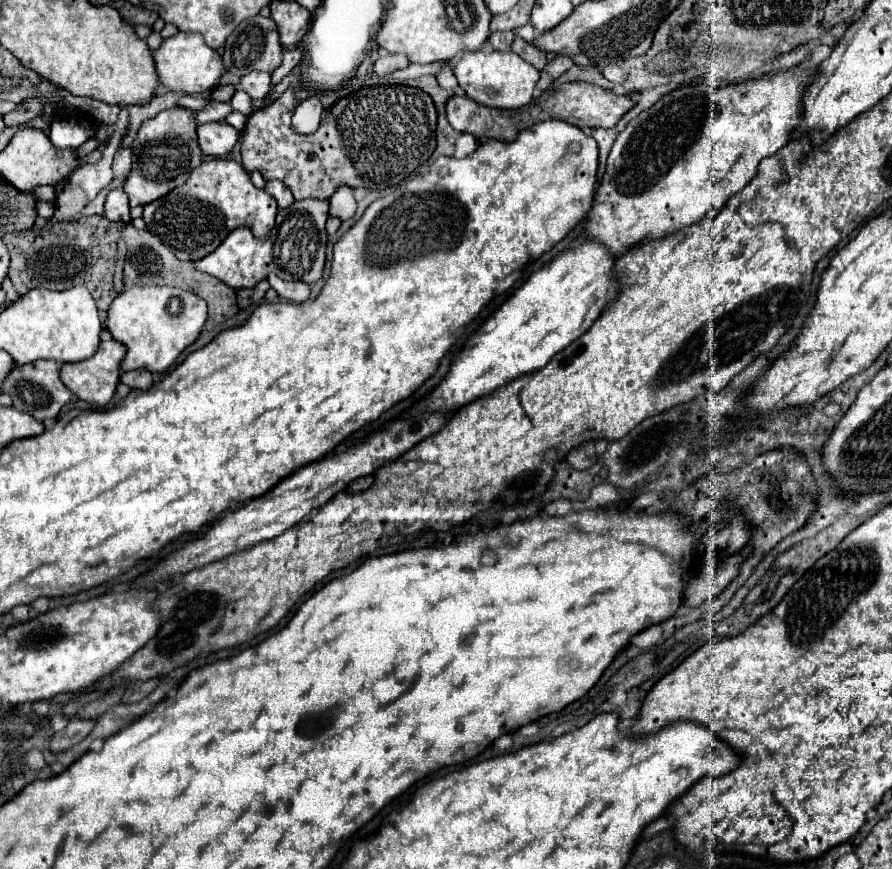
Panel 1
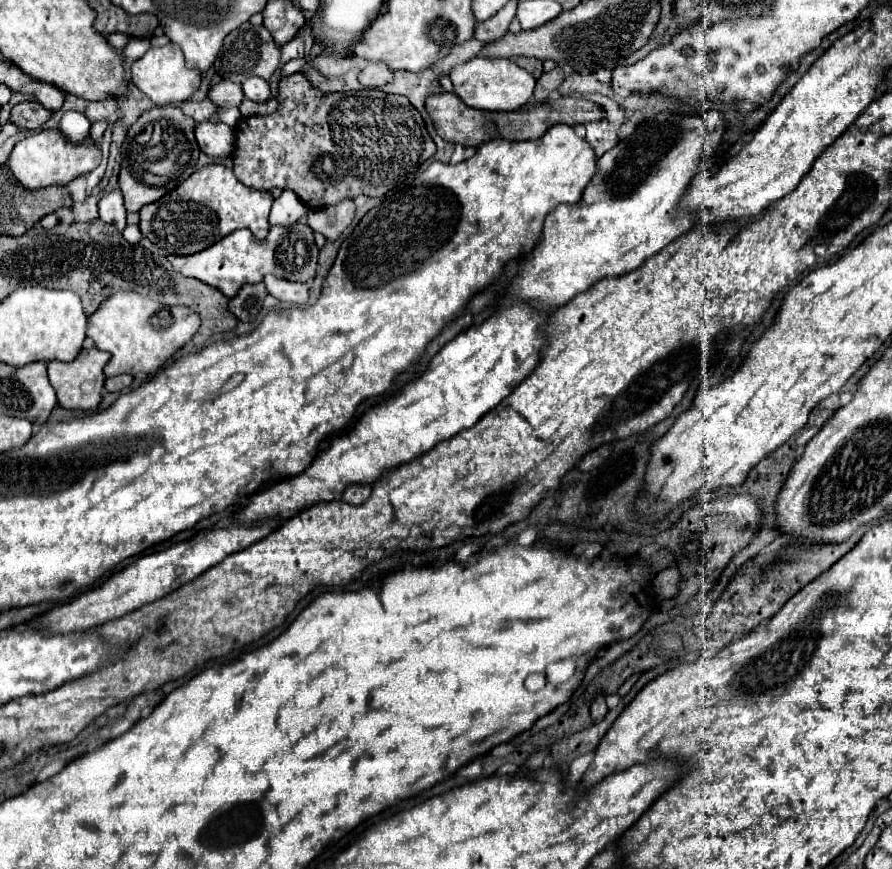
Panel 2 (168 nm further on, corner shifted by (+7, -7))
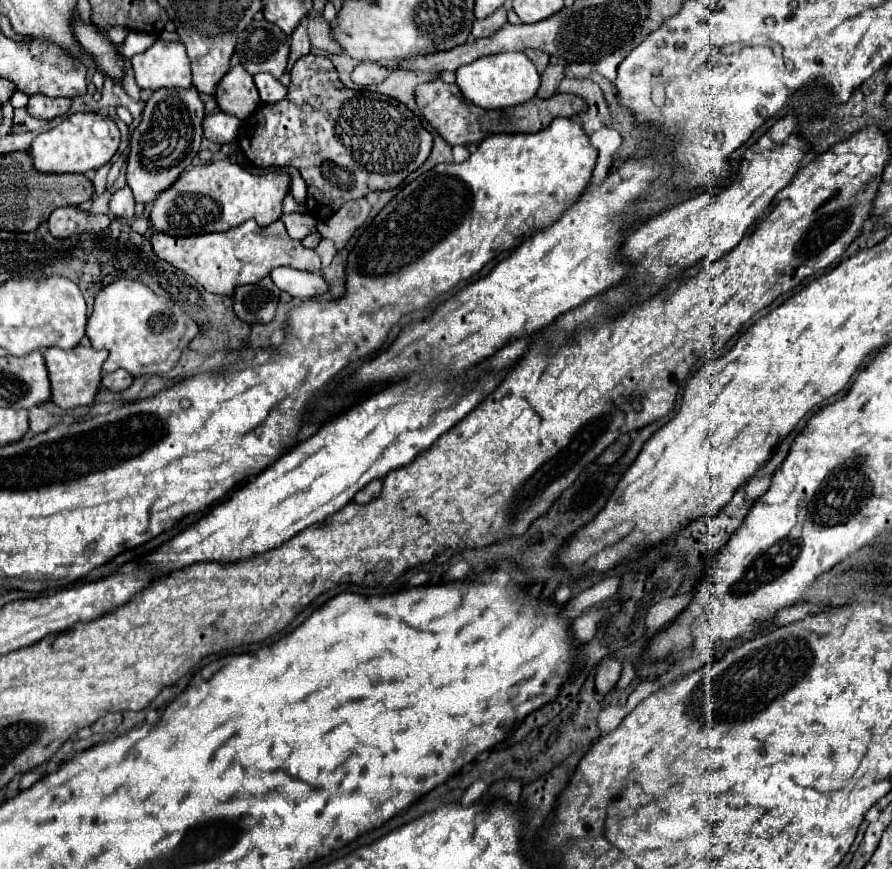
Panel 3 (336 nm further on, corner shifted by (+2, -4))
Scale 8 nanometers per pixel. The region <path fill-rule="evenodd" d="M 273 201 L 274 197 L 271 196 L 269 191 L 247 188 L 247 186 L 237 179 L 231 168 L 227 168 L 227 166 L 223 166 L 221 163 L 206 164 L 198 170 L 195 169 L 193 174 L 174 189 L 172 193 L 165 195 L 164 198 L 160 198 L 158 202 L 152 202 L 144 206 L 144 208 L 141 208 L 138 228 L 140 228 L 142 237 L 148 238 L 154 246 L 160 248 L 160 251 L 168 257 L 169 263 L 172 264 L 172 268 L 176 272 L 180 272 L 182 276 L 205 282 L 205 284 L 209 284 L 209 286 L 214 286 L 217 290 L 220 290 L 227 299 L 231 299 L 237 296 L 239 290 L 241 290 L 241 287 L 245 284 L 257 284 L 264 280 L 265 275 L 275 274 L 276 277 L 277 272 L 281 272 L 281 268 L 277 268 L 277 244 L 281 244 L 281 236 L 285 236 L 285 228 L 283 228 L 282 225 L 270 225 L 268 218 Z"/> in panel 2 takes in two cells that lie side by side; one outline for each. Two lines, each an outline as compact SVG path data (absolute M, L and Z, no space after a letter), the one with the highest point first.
M221 163L206 164L195 169L172 193L141 208L138 228L142 237L148 238L164 255L189 256L239 229L249 229L257 240L265 240L273 201L269 191L247 188L231 168Z
M270 225L265 240L257 240L249 229L239 229L197 254L167 257L172 268L182 276L214 286L227 299L231 299L237 296L245 284L257 284L264 280L265 275L275 274L276 277L277 272L281 272L281 268L277 268L277 244L281 244L281 236L285 236L285 228L282 225Z

